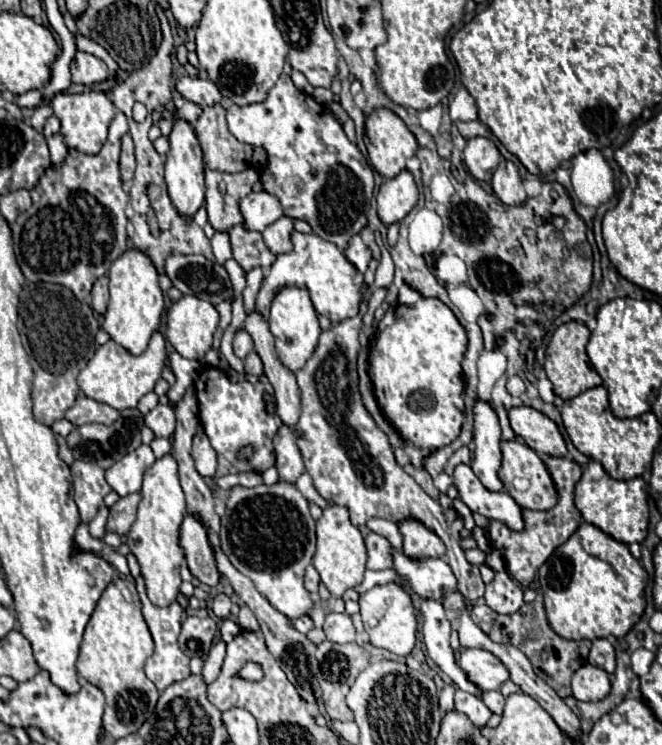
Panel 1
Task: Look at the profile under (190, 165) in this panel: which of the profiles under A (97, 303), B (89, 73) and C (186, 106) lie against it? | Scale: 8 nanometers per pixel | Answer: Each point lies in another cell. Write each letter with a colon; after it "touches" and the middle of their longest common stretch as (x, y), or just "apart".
A: apart
B: apart
C: touches (184, 119)

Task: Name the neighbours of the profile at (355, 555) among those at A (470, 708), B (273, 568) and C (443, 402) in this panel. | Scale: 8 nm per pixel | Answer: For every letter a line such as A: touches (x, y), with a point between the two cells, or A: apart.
A: apart
B: touches (315, 541)
C: apart

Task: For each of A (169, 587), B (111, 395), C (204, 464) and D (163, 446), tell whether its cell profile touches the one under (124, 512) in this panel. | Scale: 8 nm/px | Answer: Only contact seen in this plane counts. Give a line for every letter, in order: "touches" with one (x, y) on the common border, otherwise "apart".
A: touches (136, 513)
B: apart
C: apart
D: apart

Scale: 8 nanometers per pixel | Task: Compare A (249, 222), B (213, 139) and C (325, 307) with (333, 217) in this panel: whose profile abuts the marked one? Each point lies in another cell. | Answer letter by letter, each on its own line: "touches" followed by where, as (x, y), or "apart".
A: touches (276, 198)
B: touches (232, 134)
C: touches (328, 240)

